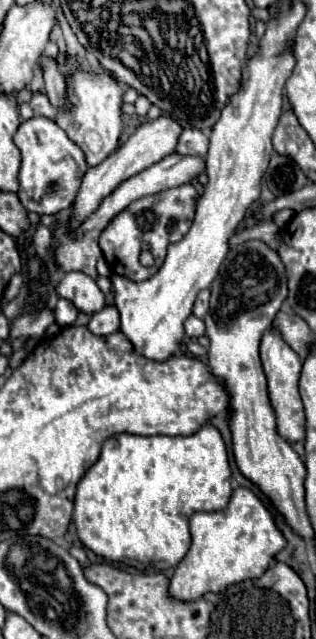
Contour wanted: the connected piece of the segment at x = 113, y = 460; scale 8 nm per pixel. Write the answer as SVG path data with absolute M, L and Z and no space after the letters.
M203 425L189 437L141 437L119 433L103 443L99 461L77 485L73 521L85 547L103 559L127 563L141 571L165 571L175 567L191 547L189 517L195 511L221 511L231 497L231 469L221 433L213 425Z

